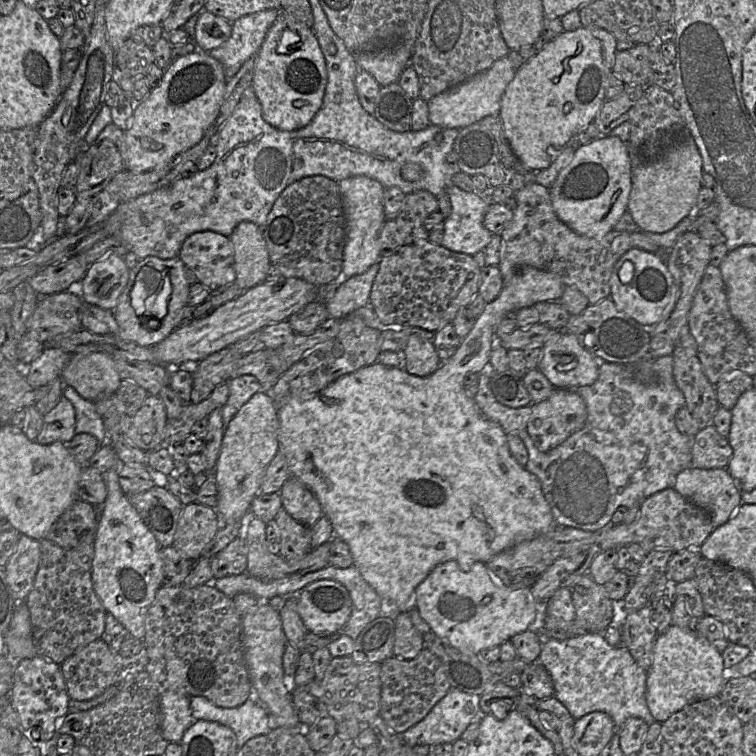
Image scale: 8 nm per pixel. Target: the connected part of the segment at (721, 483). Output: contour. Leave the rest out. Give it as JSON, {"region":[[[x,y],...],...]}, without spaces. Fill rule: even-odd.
{"region":[[[688,468],[677,476],[674,489],[706,511],[714,527],[725,524],[742,504],[742,490],[727,468]]]}

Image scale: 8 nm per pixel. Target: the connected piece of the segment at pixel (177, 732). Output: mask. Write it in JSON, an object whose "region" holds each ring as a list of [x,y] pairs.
{"region":[[[166,691],[160,695],[159,727],[167,742],[180,743],[184,732],[194,721],[189,696],[175,691]]]}

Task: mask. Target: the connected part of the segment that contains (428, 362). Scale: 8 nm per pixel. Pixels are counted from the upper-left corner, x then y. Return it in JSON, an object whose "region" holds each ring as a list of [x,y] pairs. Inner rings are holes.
{"region":[[[412,334],[404,350],[404,369],[411,375],[427,377],[440,367],[440,358],[432,340]]]}

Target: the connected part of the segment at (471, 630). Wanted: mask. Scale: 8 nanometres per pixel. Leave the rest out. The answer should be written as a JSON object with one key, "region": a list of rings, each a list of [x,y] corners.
{"region":[[[455,560],[439,563],[416,587],[415,595],[416,608],[430,625],[431,631],[464,654],[478,654],[482,650],[500,646],[516,634],[526,631],[537,614],[537,601],[530,588],[508,588],[483,561],[476,561],[468,572],[462,571]]]}

